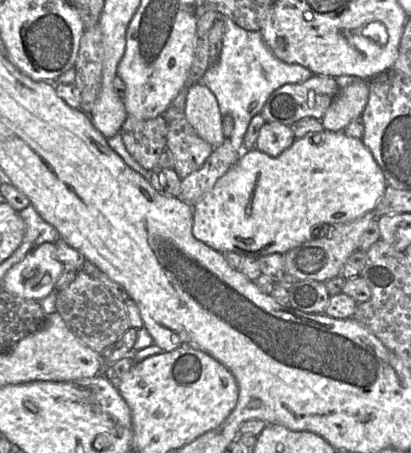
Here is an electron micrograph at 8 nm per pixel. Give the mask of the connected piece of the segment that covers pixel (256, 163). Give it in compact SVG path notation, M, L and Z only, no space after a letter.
M359 80L342 88L320 120L324 131L295 138L292 145L272 157L257 148L244 150L238 161L193 205L194 237L221 253L234 252L259 259L271 254L284 255L304 242L321 237L319 225L352 222L366 213L373 213L387 187L384 174L362 139L347 136L343 131L364 111L369 98L368 81Z

